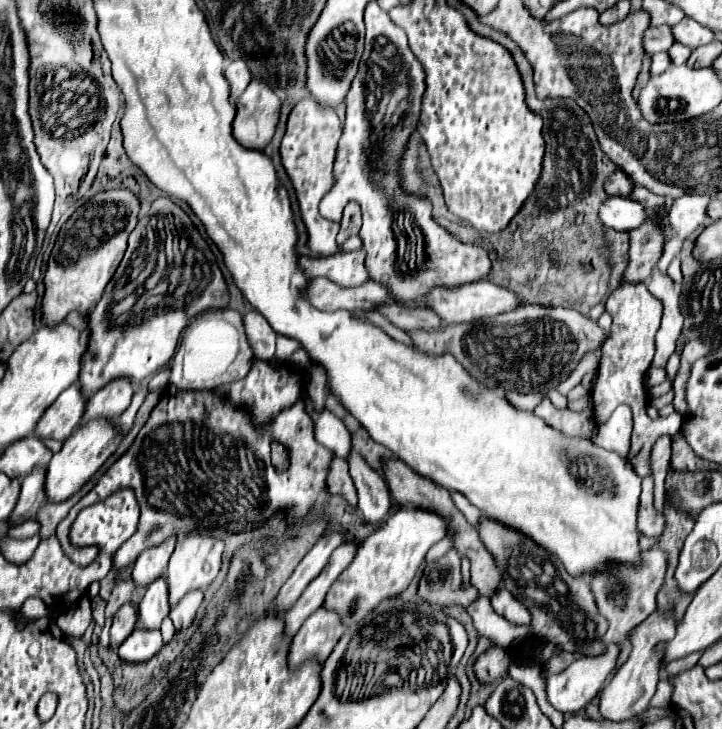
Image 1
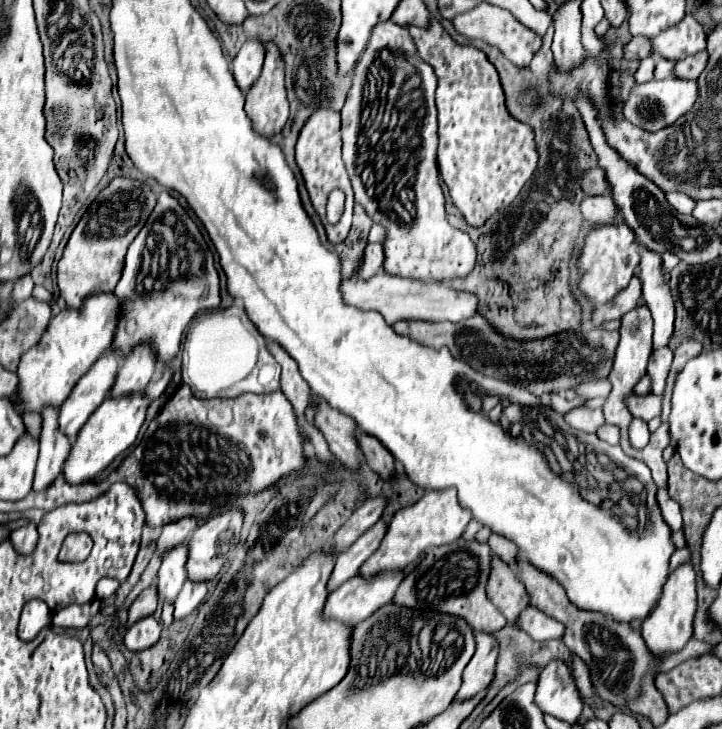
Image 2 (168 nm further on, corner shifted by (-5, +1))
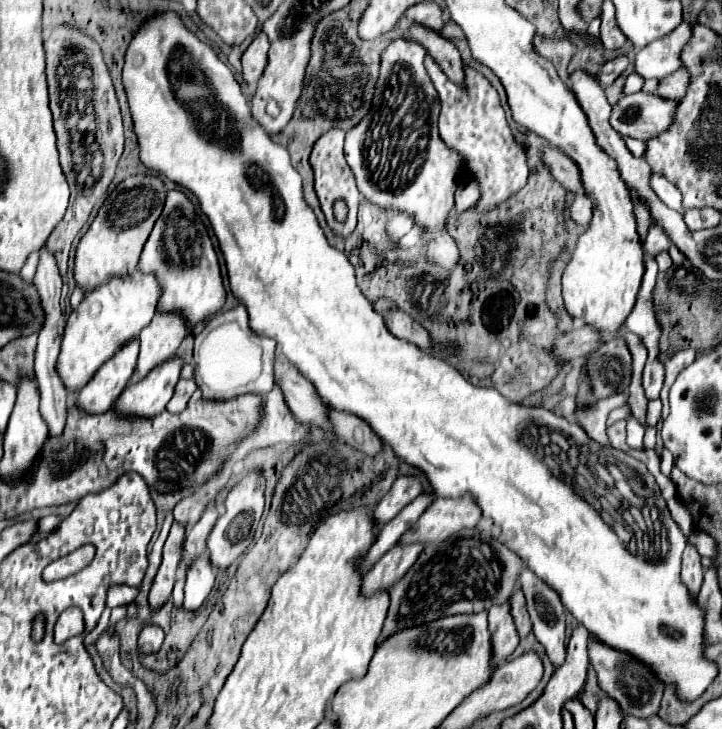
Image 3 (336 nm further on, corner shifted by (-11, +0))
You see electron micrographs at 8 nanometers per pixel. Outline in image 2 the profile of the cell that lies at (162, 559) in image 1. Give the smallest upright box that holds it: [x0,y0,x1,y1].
[157,517,197,557]

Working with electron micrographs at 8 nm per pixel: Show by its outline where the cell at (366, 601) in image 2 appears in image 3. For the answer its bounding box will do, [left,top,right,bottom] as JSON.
[363,544,423,594]

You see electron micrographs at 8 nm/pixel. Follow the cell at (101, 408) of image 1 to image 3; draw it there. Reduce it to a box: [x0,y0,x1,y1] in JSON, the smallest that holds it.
[135,312,189,378]

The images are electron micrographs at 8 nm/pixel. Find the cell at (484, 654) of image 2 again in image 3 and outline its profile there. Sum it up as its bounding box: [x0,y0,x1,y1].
[489,602,519,666]

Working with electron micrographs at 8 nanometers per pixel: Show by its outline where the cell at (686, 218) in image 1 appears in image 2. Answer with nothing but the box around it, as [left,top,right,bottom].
[667,193,695,215]

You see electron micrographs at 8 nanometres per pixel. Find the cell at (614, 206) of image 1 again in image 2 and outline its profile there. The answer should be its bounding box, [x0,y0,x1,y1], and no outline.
[581,195,621,225]

